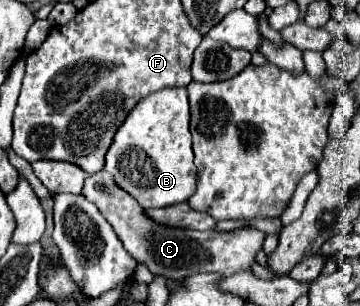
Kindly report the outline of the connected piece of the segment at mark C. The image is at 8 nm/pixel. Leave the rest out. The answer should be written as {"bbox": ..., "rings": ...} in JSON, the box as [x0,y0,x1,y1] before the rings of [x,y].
{"bbox":[82,171,264,283],"rings":[[[98,171],[86,177],[82,195],[92,201],[104,219],[114,227],[114,233],[126,247],[126,251],[142,265],[146,265],[154,275],[166,277],[170,283],[186,279],[196,273],[220,273],[234,275],[238,271],[248,271],[254,263],[254,255],[262,249],[264,233],[258,229],[236,229],[228,233],[220,231],[194,231],[178,229],[152,221],[146,211],[136,203],[132,195],[120,189],[108,171]]]}

